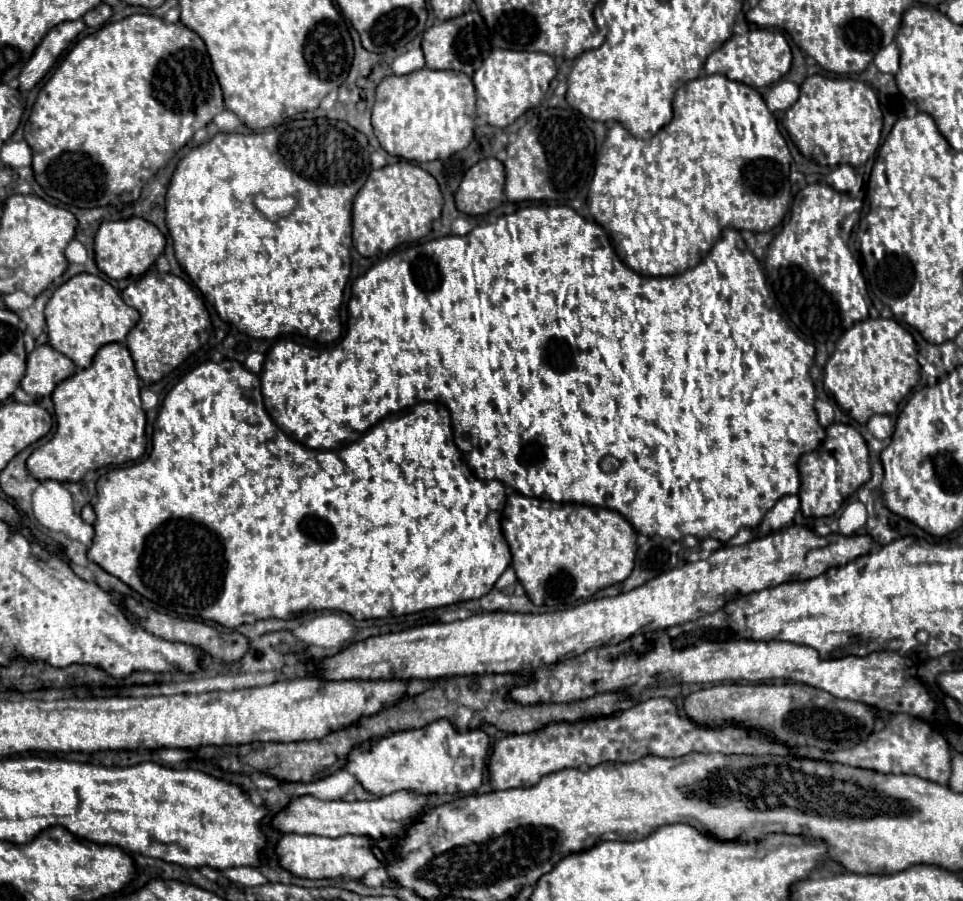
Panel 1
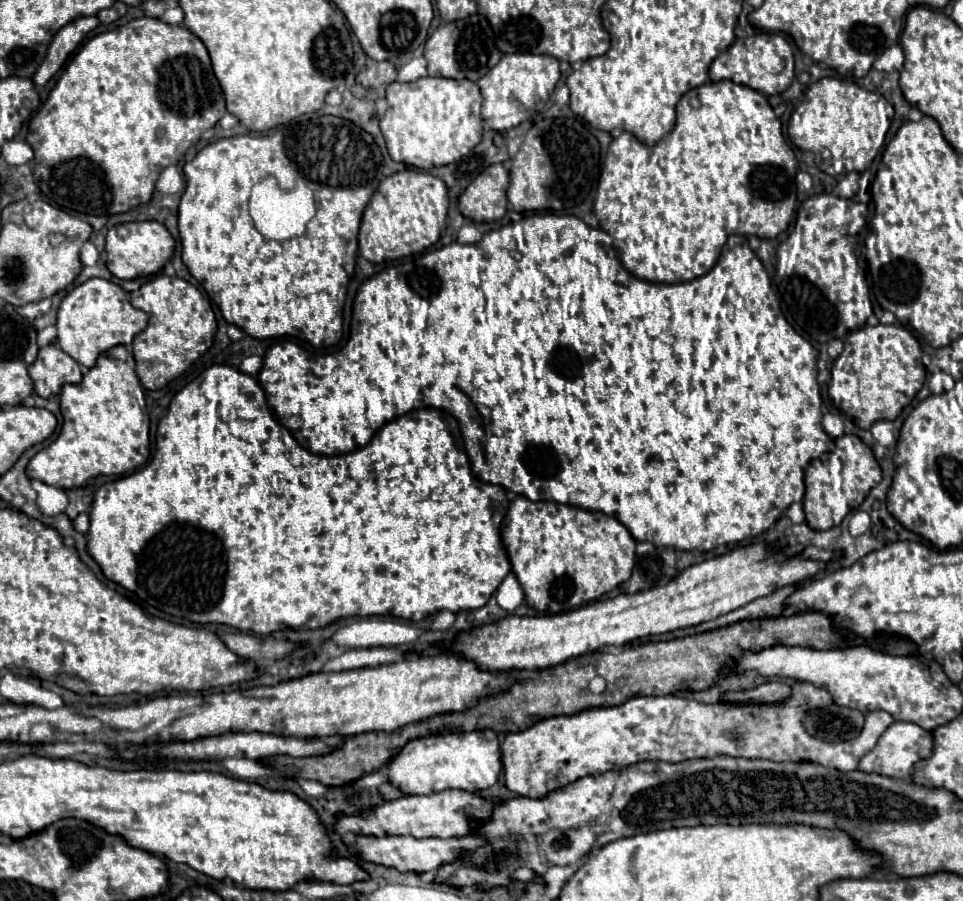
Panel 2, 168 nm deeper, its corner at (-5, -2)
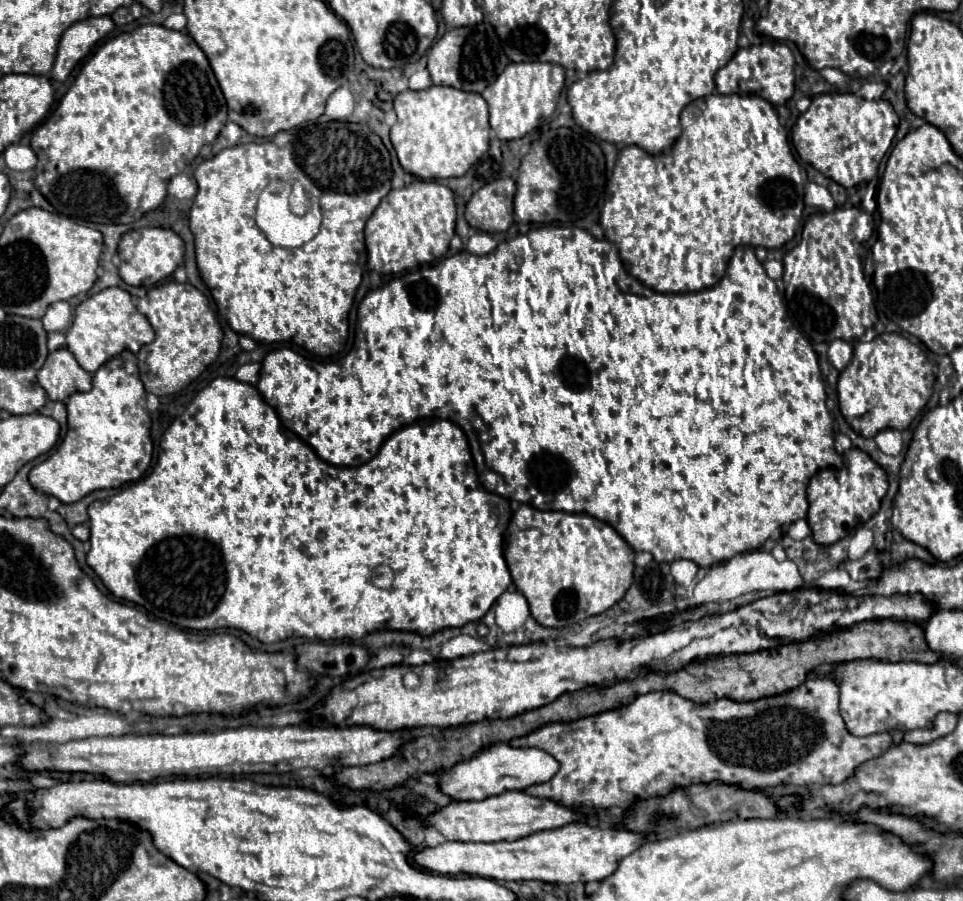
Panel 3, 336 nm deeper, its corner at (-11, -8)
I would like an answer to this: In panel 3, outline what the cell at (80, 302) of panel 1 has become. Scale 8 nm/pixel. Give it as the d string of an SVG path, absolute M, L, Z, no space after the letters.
M105 288L99 294L81 302L75 310L75 320L67 330L67 348L73 352L75 360L87 372L95 372L109 358L121 354L123 350L139 352L141 346L149 344L155 338L149 320L137 312L131 294L123 288Z

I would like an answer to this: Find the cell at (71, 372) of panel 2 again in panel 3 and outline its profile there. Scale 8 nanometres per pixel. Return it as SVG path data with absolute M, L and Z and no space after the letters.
M67 348L49 352L45 366L37 372L37 382L51 400L65 400L73 392L89 392L91 374L85 372Z

